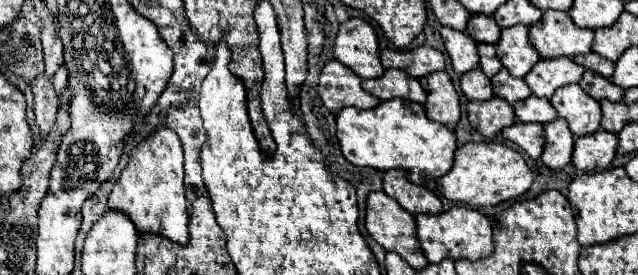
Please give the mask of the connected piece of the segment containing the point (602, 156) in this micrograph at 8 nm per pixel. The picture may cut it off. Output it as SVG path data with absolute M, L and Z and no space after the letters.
M596 130L594 134L580 136L574 140L572 164L578 170L604 170L614 160L618 146L618 136L606 130Z

